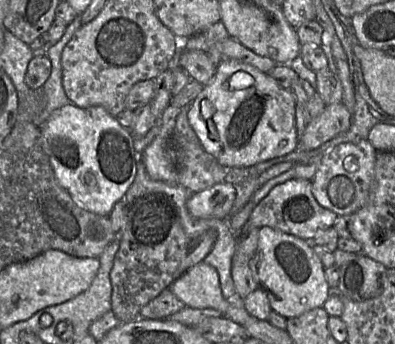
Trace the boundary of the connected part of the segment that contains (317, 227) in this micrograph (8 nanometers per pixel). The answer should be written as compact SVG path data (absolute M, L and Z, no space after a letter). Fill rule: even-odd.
M291 179L275 186L253 209L248 224L253 227L271 227L305 241L334 226L338 215L322 207L312 194L312 182L306 179Z

